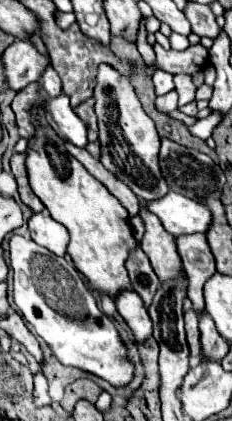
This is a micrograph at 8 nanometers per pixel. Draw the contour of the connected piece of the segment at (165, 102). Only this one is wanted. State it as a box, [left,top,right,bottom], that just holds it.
[155,90,177,112]

